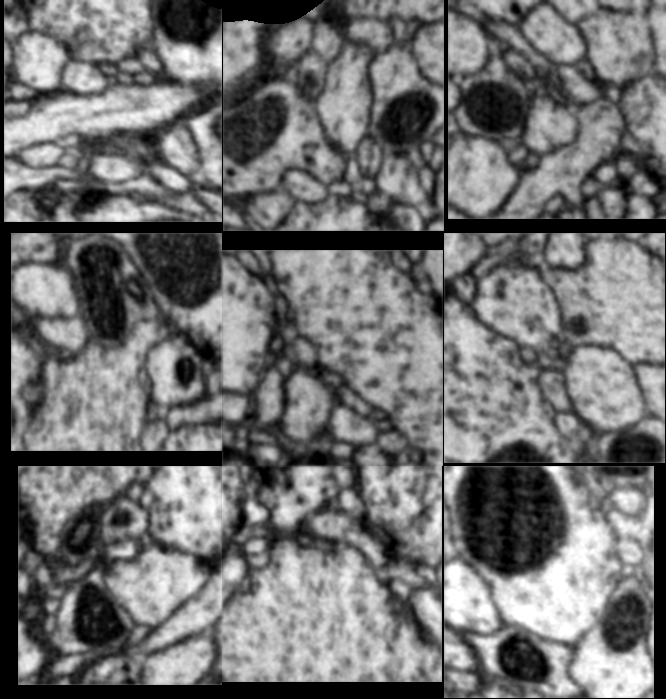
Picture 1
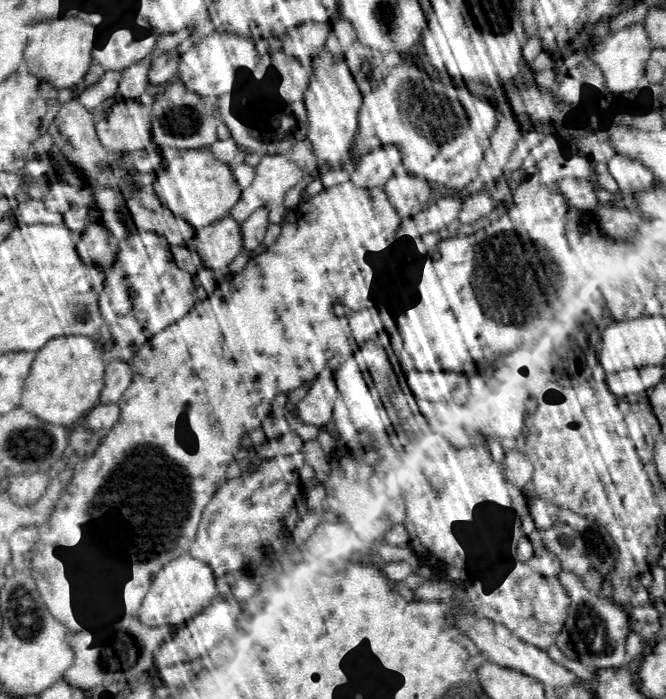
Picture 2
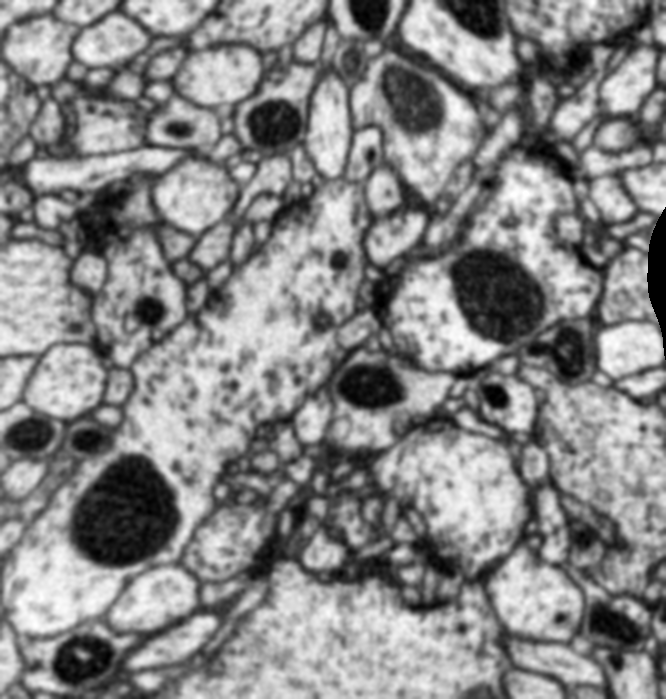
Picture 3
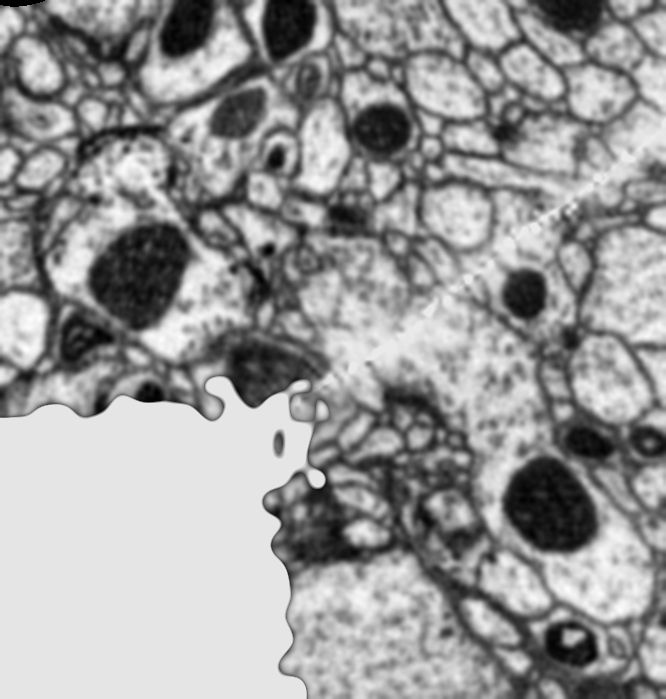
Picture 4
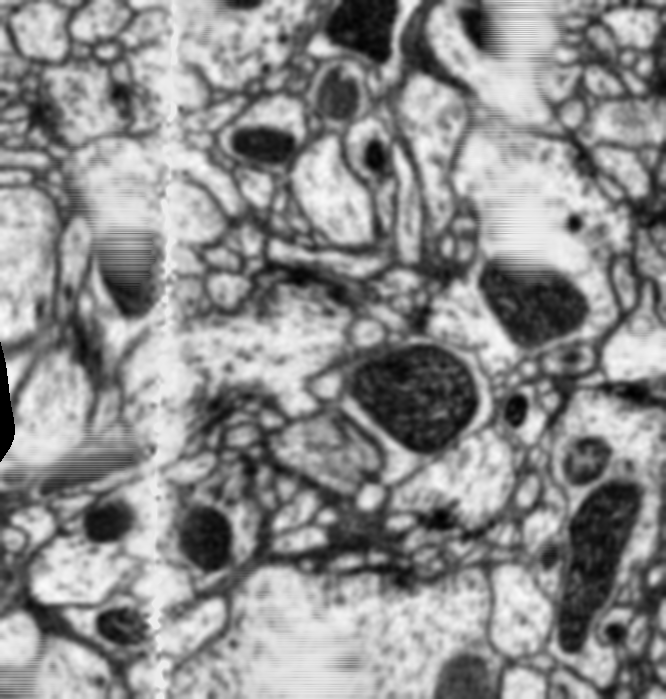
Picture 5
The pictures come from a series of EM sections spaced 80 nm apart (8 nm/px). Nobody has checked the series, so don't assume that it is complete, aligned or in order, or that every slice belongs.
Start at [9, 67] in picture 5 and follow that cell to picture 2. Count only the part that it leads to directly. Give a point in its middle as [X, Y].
[4, 123]

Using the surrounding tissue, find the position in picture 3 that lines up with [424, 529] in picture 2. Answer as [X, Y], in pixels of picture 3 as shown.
[442, 526]

